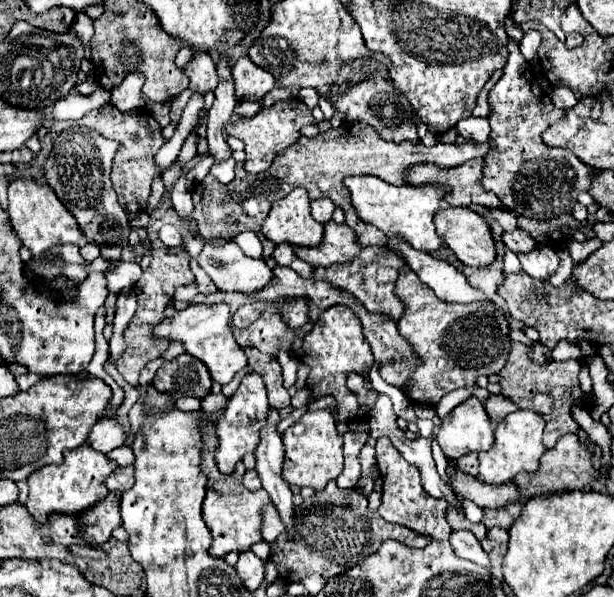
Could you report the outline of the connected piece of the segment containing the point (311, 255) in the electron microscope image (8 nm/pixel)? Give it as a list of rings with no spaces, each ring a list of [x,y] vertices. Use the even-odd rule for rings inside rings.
[[[329,220],[325,224],[325,234],[319,246],[313,248],[295,248],[297,256],[305,260],[311,266],[331,266],[335,262],[347,262],[359,256],[361,244],[357,240],[357,234],[347,224],[337,224]]]

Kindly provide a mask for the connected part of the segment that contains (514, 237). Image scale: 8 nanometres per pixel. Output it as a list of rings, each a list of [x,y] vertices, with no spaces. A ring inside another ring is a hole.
[[[519,228],[511,234],[503,234],[503,242],[511,252],[529,252],[533,248],[533,238],[527,232],[521,232]]]

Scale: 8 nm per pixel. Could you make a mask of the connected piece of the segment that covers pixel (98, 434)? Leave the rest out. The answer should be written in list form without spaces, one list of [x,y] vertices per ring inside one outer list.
[[[115,414],[107,422],[97,422],[89,434],[89,444],[99,452],[109,452],[113,448],[119,448],[123,444],[129,444],[129,438],[121,430],[121,426],[115,422]]]

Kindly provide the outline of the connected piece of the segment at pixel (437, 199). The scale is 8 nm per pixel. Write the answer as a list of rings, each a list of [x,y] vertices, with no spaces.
[[[353,176],[345,180],[347,190],[351,192],[351,204],[355,206],[361,220],[377,226],[385,236],[399,234],[413,248],[433,252],[443,246],[443,238],[435,232],[433,214],[441,208],[441,200],[447,194],[443,186],[403,186],[397,188],[379,180],[377,176]]]

